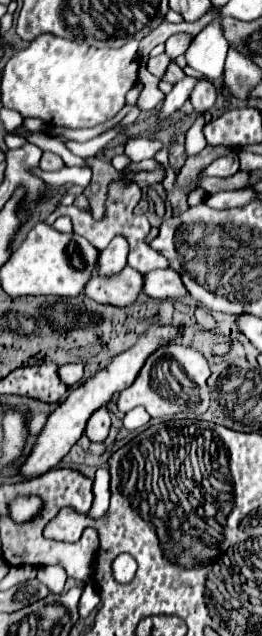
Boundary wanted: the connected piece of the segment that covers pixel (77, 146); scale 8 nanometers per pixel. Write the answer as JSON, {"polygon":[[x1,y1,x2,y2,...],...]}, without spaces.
{"polygon":[[134,105,132,110,126,115,126,117,114,128,102,133,101,135,88,140,84,143,76,143,69,141,65,146,76,156,83,158,95,156,100,149,104,149,106,145,115,139,121,131,136,121,139,116,140,109]]}

